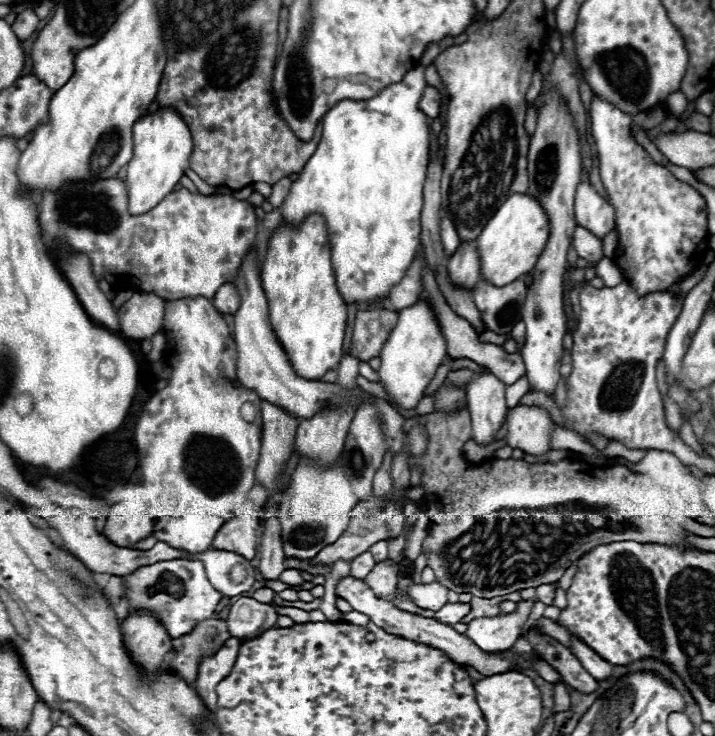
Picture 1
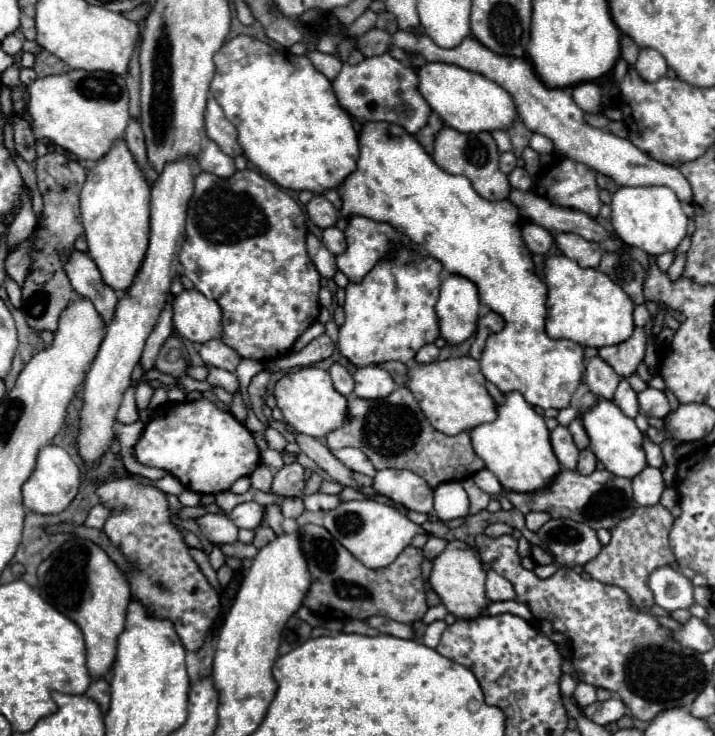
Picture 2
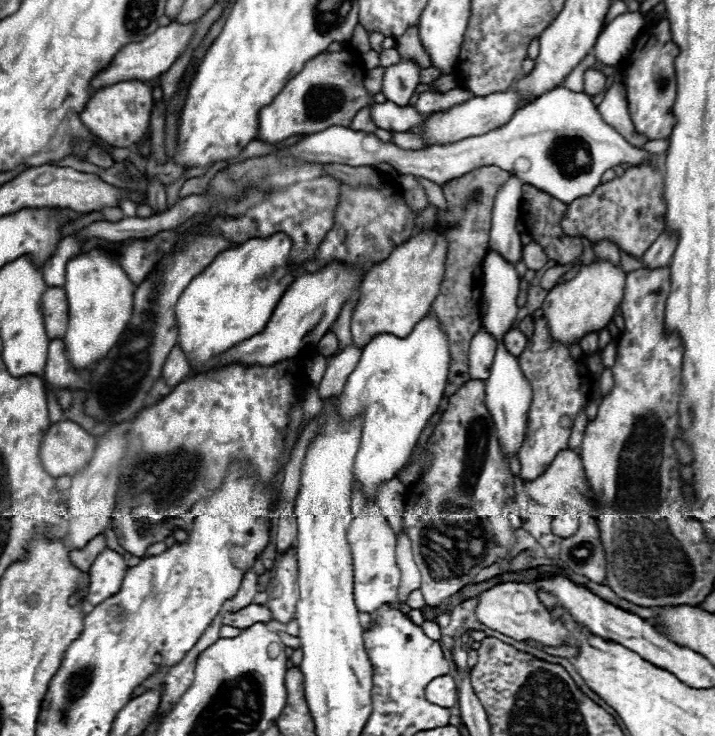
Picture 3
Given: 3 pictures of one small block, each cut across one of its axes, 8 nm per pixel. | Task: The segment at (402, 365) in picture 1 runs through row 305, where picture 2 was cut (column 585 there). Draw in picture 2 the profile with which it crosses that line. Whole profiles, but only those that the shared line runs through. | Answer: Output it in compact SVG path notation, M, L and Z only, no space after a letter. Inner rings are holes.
M600 400L592 410L582 414L582 424L588 432L592 452L614 476L634 478L648 466L644 452L644 434L638 430L636 422L624 416L624 412L620 412L620 408L612 400Z

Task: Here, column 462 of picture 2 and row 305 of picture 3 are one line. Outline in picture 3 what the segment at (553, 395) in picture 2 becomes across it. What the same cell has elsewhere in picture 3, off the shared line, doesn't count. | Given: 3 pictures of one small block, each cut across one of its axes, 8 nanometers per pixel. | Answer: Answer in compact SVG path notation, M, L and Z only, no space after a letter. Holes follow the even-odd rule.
M284 232L268 238L250 238L240 246L220 252L210 266L190 282L176 304L176 326L178 344L192 368L264 330L276 304L300 276L290 260L290 250L292 240Z

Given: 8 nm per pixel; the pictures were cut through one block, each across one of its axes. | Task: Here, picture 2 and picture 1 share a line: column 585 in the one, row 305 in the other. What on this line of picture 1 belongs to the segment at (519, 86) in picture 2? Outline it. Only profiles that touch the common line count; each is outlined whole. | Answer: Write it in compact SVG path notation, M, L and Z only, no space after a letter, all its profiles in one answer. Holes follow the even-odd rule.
M150 292L134 294L126 304L116 308L120 332L134 340L152 338L164 320L164 300Z

